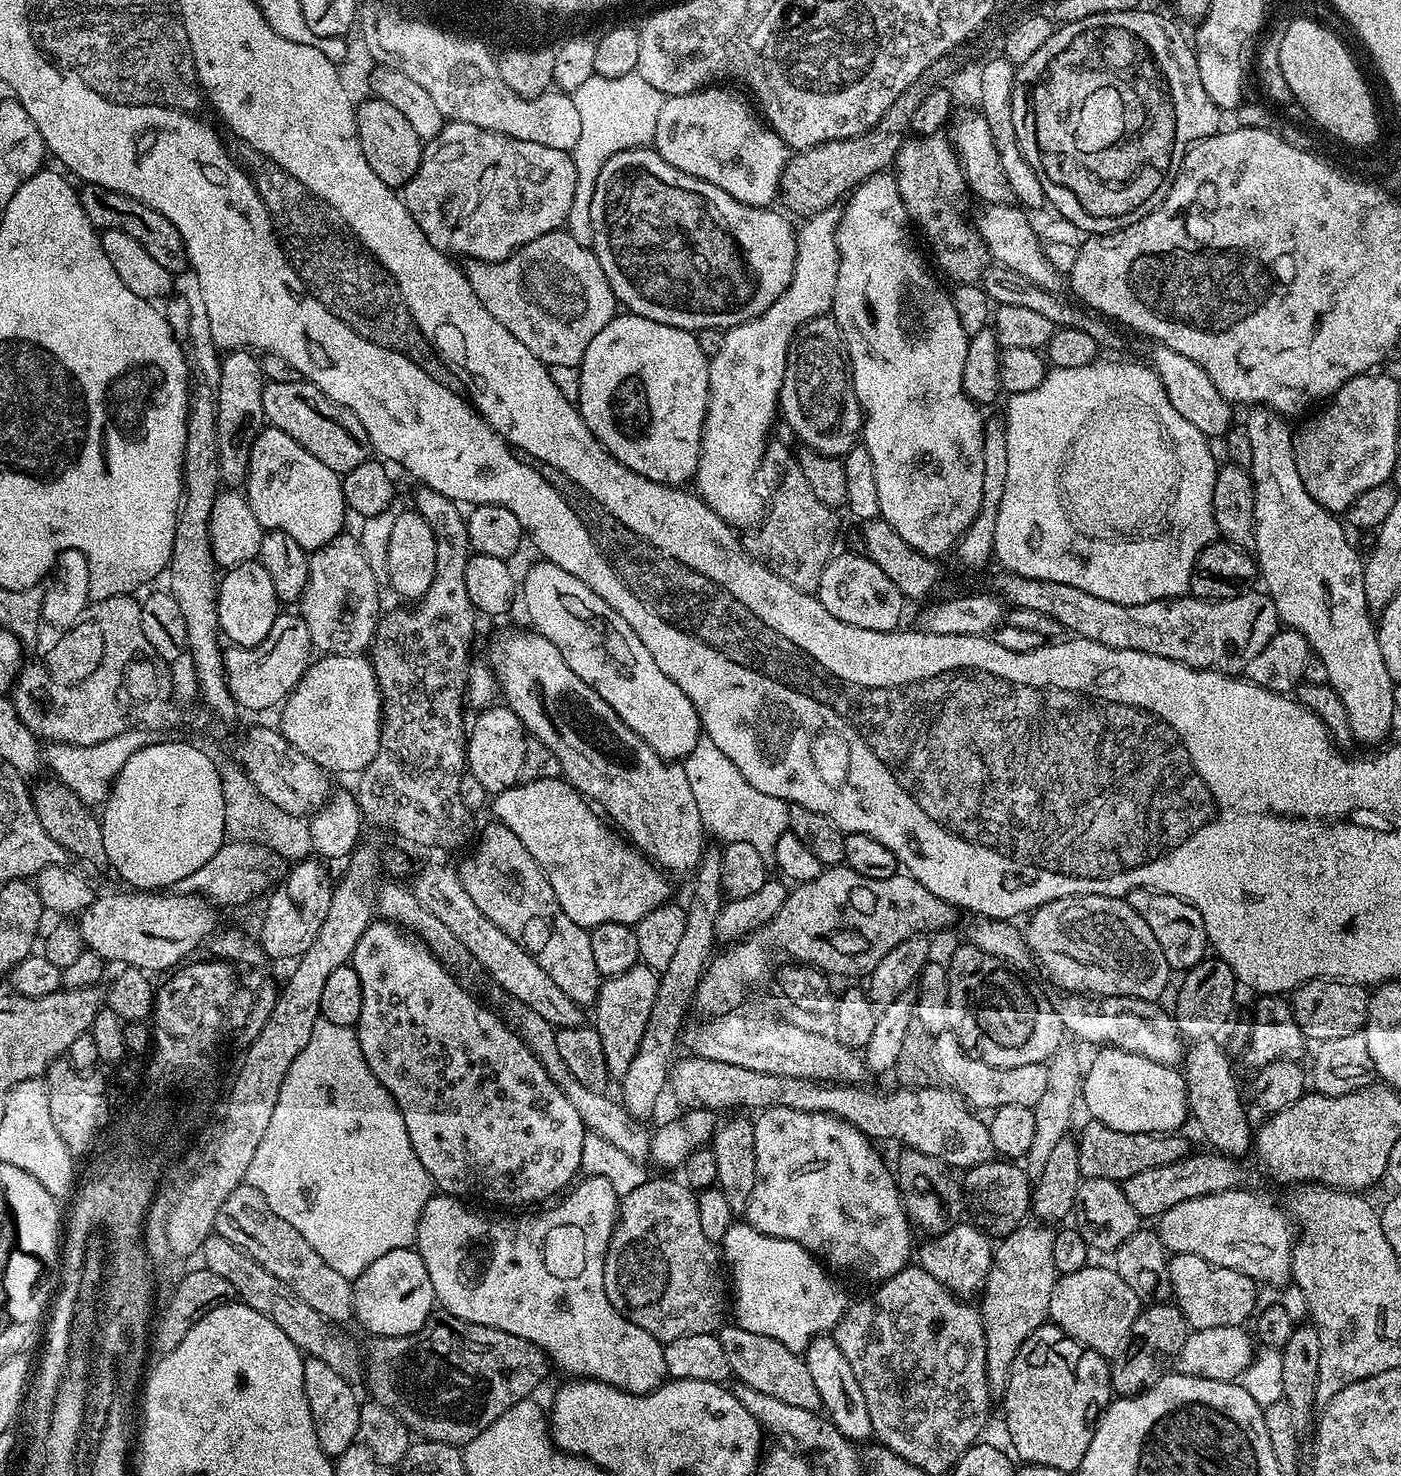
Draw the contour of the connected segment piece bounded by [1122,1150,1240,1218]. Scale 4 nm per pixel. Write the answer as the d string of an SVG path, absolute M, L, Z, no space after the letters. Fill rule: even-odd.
M1207 1150L1201 1156L1189 1154L1184 1159L1167 1164L1166 1166L1154 1166L1142 1170L1142 1174L1134 1174L1134 1178L1126 1178L1122 1181L1122 1187L1130 1206L1141 1218L1159 1218L1166 1214L1178 1202L1186 1202L1190 1198L1202 1198L1213 1196L1219 1192L1230 1192L1237 1187L1240 1180L1240 1168L1231 1156L1217 1154L1215 1151Z

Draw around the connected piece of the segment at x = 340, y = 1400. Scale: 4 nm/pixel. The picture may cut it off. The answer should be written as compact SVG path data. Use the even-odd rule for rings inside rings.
M311 1355L304 1361L302 1382L304 1397L310 1406L314 1430L318 1434L318 1446L322 1446L322 1450L329 1458L338 1457L350 1445L357 1443L360 1435L361 1401L356 1400L356 1392L350 1386L352 1384L342 1374L336 1373L328 1363Z

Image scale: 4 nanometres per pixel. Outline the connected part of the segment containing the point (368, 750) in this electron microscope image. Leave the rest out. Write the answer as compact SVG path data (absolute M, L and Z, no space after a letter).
M324 654L313 659L308 665L306 674L302 674L298 686L294 686L292 693L284 700L279 712L278 731L284 735L289 746L306 754L306 758L310 758L332 774L363 772L366 765L374 758L376 747L380 745L378 729L380 721L384 718L384 697L380 695L380 687L372 669L371 659L364 654L359 656Z

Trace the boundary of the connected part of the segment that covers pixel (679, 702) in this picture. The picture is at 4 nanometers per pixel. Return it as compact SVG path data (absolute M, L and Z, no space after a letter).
M540 558L537 564L522 576L522 604L532 619L531 627L545 636L554 646L558 646L558 654L566 660L566 664L575 674L593 687L599 697L611 707L618 718L643 738L650 747L667 762L680 762L694 750L694 746L702 739L700 719L694 710L694 702L686 694L682 694L682 686L670 682L662 670L658 670L658 662L650 658L650 650L642 646L642 638L630 630L626 618L618 614L586 582L574 578L574 574L566 574L562 566L554 566L554 562Z

